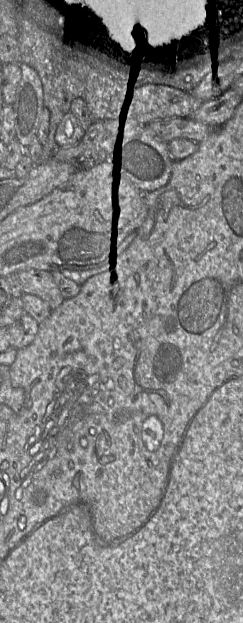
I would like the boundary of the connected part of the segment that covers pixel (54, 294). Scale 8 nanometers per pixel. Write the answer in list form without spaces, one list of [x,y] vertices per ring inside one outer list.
[[[26,269],[17,272],[23,292],[37,295],[46,301],[53,310],[62,304],[62,296],[58,285],[54,281],[52,272],[39,269]]]

